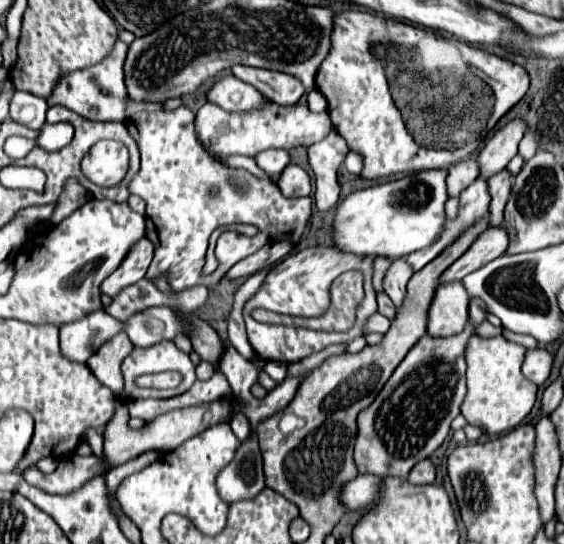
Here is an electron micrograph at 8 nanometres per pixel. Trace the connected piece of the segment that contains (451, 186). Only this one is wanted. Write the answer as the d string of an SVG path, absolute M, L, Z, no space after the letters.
M476 158L458 162L454 166L448 168L448 178L446 178L446 186L448 186L448 196L456 198L462 190L466 190L466 186L470 186L470 182L474 182L474 178L478 178L478 164Z

